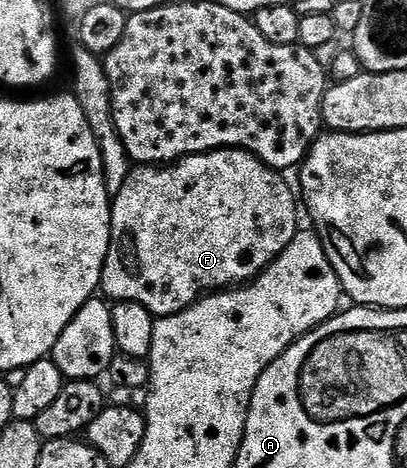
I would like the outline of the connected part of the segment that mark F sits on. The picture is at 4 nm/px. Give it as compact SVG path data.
M218 148L215 152L197 152L194 156L184 156L181 160L175 160L165 166L135 167L123 180L122 187L117 189L110 206L110 249L102 271L101 295L114 302L131 300L144 306L156 318L161 318L184 311L215 290L229 290L253 280L265 268L270 267L274 259L290 245L294 235L300 231L298 224L300 204L296 199L295 189L293 192L282 176L285 175L281 171L269 168L263 160L258 160L243 148Z

